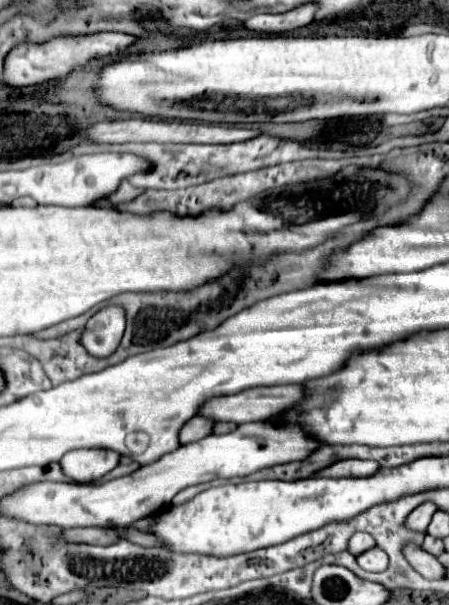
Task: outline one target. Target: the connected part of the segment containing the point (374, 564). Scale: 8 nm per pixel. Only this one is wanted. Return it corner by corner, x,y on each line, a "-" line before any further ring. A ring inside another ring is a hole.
374,547
358,557
358,565
366,571
384,571
388,567
388,557
382,549

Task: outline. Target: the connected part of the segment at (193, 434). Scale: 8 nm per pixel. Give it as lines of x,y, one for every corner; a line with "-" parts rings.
192,417
190,421
186,421
186,425
182,425
182,429
178,433
178,439
184,445
184,443
204,439
206,435
210,435
210,431
212,431
212,421
204,419
204,417

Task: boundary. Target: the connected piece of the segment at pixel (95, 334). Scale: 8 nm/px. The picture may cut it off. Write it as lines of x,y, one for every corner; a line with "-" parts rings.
106,305
94,313
82,333
82,345
94,357
108,357
120,345
126,327
126,313
120,305

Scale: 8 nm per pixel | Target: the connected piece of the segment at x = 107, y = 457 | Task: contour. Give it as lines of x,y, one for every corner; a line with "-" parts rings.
78,449
62,457
60,467
76,483
92,483
118,465
120,453
108,449

